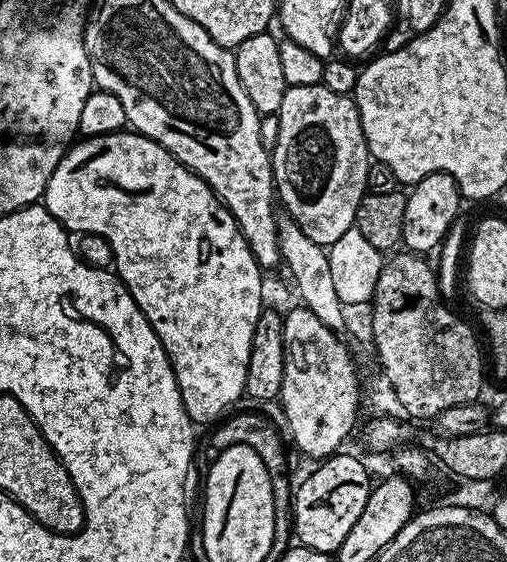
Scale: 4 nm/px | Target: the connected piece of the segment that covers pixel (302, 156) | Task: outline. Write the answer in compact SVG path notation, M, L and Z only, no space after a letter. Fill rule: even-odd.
M321 83L299 85L285 88L283 105L276 114L279 117L279 137L277 144L271 148L276 198L315 245L328 249L343 233L355 226L359 201L367 194L371 156L357 104L350 96L331 93L331 89Z

